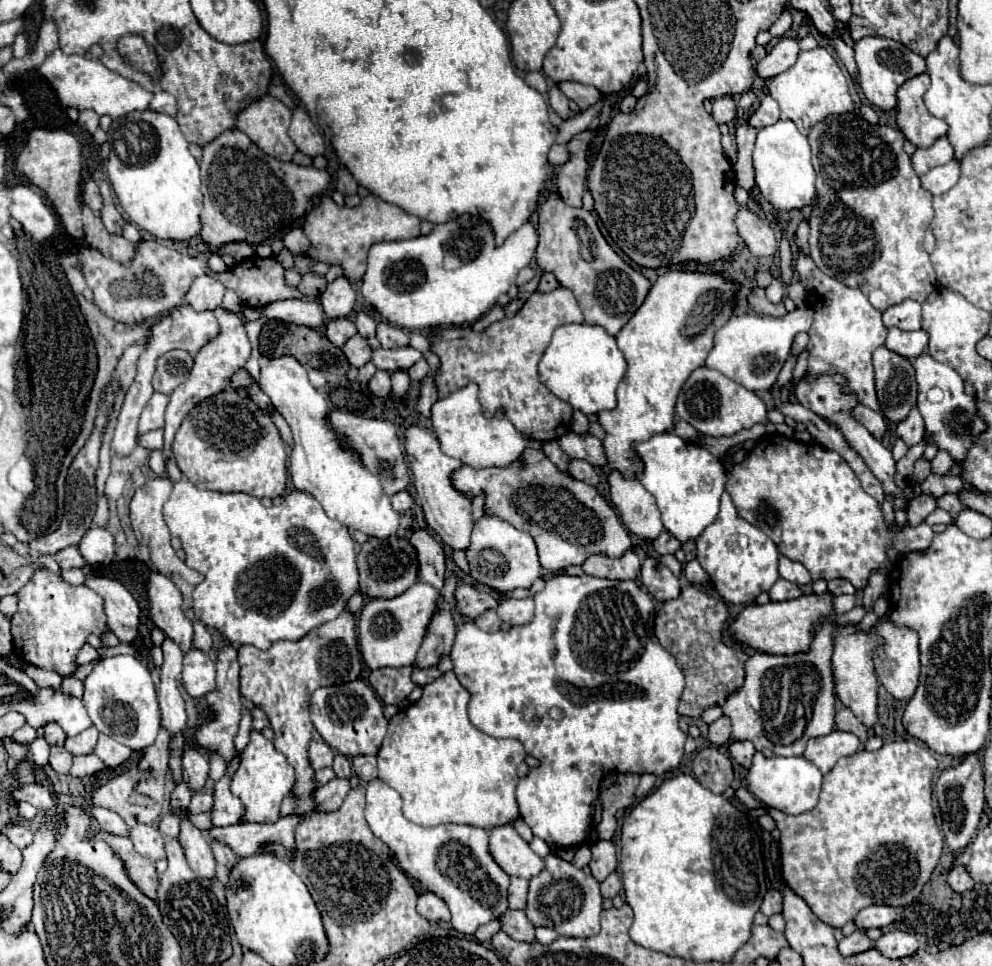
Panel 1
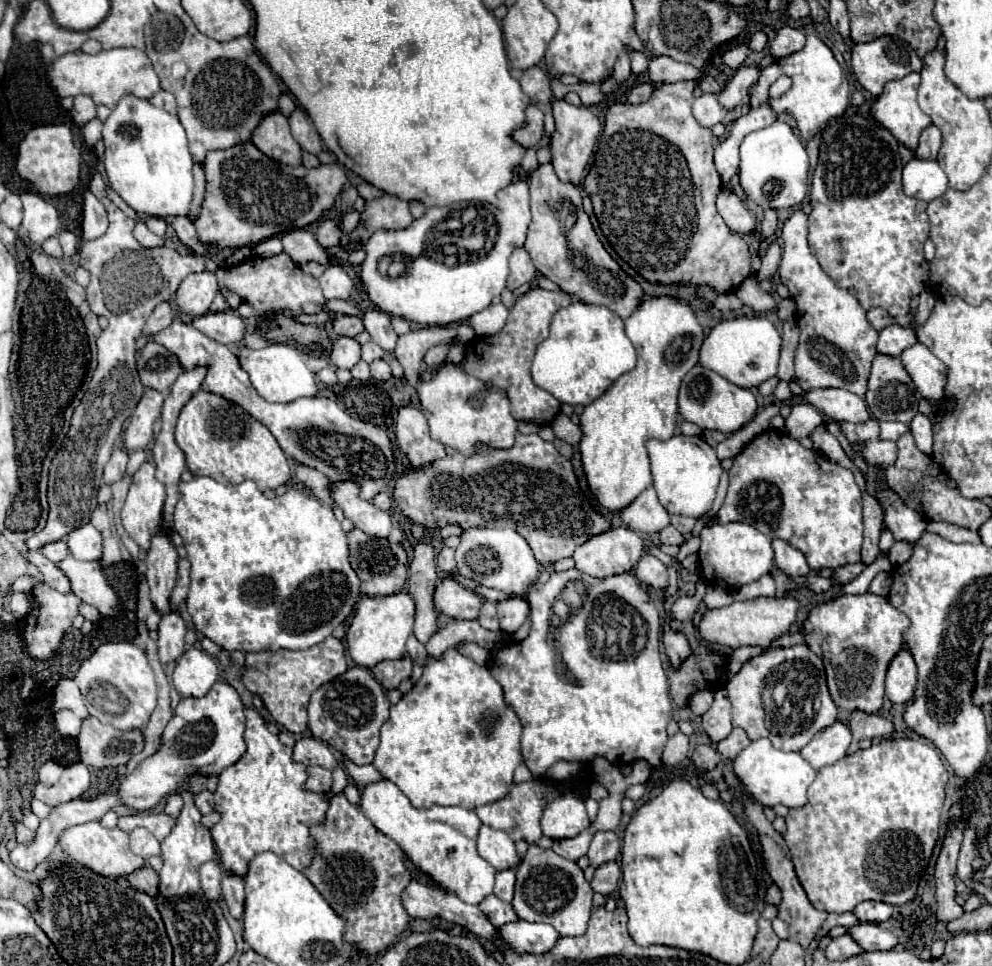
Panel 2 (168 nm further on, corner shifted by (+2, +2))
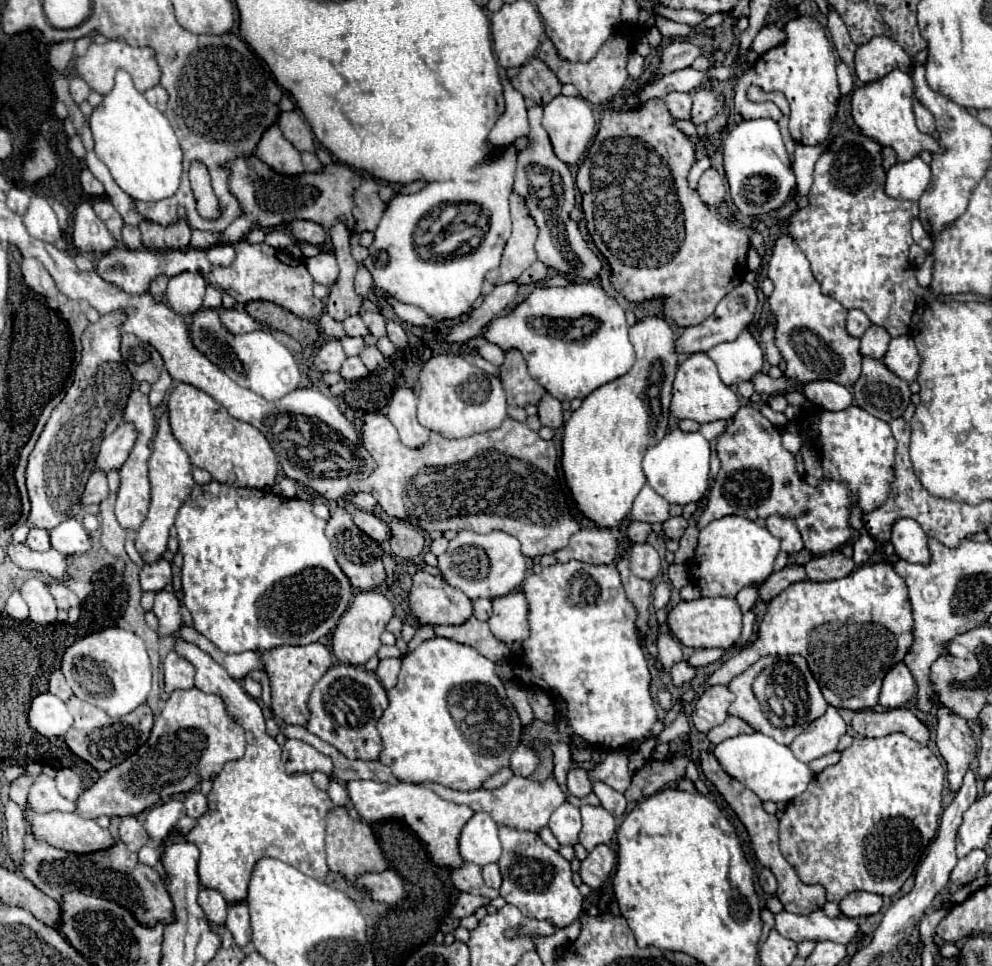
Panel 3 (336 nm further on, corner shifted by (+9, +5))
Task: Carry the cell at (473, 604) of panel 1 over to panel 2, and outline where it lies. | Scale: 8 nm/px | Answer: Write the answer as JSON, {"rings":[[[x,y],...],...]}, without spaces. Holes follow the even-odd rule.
{"rings":[[[451,576],[443,578],[437,584],[433,602],[435,602],[437,612],[443,612],[445,616],[455,618],[455,620],[475,620],[483,604],[483,600],[477,594],[463,588]]]}

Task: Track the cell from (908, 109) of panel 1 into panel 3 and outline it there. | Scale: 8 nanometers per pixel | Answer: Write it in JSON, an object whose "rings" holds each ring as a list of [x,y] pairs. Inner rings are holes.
{"rings":[[[894,69],[886,77],[872,81],[852,95],[852,117],[856,125],[866,133],[868,137],[874,137],[882,147],[892,147],[898,155],[898,161],[910,161],[910,157],[916,157],[920,151],[928,149],[934,153],[938,149],[938,143],[932,135],[920,133],[914,121],[914,109],[912,109],[912,95],[914,85],[908,73]]]}

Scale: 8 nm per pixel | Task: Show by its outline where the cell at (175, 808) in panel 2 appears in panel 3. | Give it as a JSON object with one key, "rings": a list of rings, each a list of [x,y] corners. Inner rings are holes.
{"rings":[[[176,799],[154,807],[146,817],[146,831],[148,831],[150,839],[154,839],[158,843],[164,841],[166,835],[172,831],[172,827],[178,823],[182,813],[184,813],[184,805],[182,805],[182,801],[176,801]]]}

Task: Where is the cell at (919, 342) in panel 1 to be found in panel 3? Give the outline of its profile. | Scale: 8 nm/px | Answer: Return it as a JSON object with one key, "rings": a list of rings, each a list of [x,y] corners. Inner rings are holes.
{"rings":[[[872,325],[872,327],[862,335],[860,341],[862,341],[860,349],[862,349],[862,355],[864,355],[864,357],[882,359],[882,357],[886,355],[886,351],[888,351],[888,345],[890,345],[892,337],[890,337],[890,333],[888,333],[884,327]]]}

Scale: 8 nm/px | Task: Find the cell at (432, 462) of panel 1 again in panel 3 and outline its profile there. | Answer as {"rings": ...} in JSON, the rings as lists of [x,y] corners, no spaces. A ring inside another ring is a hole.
{"rings":[[[398,389],[388,405],[388,419],[396,427],[400,441],[406,447],[420,449],[426,441],[430,431],[424,429],[416,419],[416,395],[412,389]]]}

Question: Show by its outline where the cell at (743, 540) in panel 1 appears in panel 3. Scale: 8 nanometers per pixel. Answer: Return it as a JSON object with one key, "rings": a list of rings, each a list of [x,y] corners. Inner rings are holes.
{"rings":[[[722,517],[712,521],[700,531],[694,559],[688,563],[694,583],[698,583],[704,597],[736,597],[736,593],[750,583],[764,583],[770,573],[774,559],[780,553],[778,539],[768,529],[746,521],[744,517]]]}

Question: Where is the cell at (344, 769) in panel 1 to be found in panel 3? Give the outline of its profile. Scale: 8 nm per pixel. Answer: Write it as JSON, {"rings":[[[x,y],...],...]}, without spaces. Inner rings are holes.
{"rings":[[[336,779],[330,781],[328,795],[330,795],[330,799],[334,801],[334,805],[346,805],[346,803],[348,803],[348,793],[346,793],[346,789],[344,789]]]}

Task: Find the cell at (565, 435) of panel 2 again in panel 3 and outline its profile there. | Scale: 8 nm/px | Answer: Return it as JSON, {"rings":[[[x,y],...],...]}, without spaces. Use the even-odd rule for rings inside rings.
{"rings":[[[544,395],[542,401],[538,403],[538,417],[542,421],[544,427],[552,427],[552,429],[560,429],[564,425],[564,419],[562,419],[562,407],[560,407],[560,401],[554,399],[552,395]]]}

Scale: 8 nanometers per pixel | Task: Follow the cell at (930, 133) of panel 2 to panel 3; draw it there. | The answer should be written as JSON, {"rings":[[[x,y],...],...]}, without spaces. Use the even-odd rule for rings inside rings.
{"rings":[[[914,101],[914,115],[916,115],[916,127],[922,131],[922,133],[928,133],[928,135],[932,135],[934,133],[934,117],[932,117],[932,113],[924,107],[924,105],[920,105],[918,101]]]}

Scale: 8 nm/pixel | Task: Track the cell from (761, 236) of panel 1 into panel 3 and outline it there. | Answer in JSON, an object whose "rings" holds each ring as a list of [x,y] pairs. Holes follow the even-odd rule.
{"rings":[[[708,169],[700,177],[696,191],[698,191],[702,203],[708,205],[708,207],[720,207],[724,203],[724,197],[726,197],[724,179],[718,175],[716,169]]]}

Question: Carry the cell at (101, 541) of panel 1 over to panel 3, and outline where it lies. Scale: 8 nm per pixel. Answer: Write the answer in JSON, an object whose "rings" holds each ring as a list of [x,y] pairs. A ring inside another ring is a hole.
{"rings":[[[66,519],[50,531],[50,543],[64,555],[76,555],[90,551],[90,535],[76,519]]]}

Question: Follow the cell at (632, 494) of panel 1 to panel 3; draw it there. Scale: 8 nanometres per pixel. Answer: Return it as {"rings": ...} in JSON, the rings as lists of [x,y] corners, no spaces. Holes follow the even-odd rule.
{"rings":[[[644,485],[642,491],[638,493],[632,509],[630,509],[630,519],[632,521],[644,521],[644,523],[664,523],[670,515],[668,515],[668,503],[650,487]]]}

